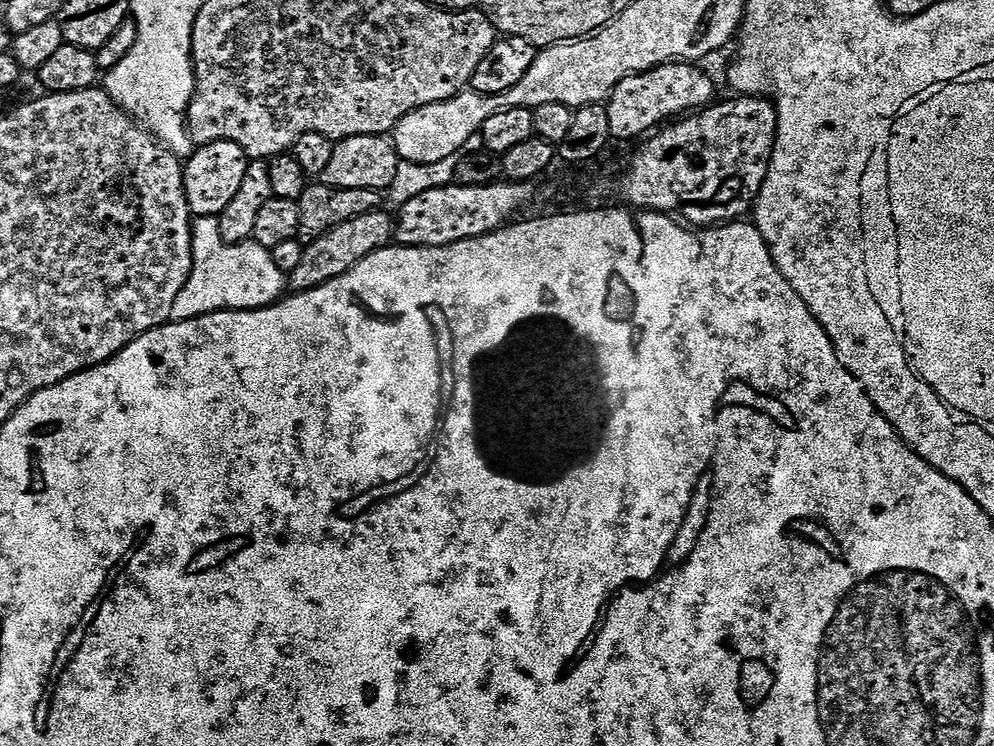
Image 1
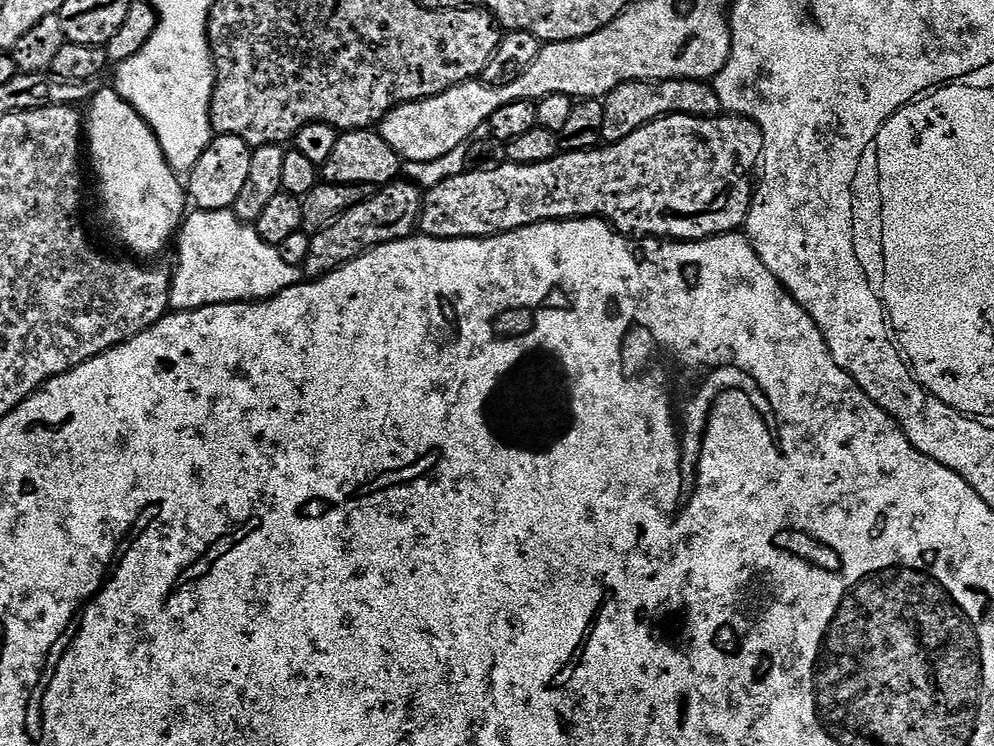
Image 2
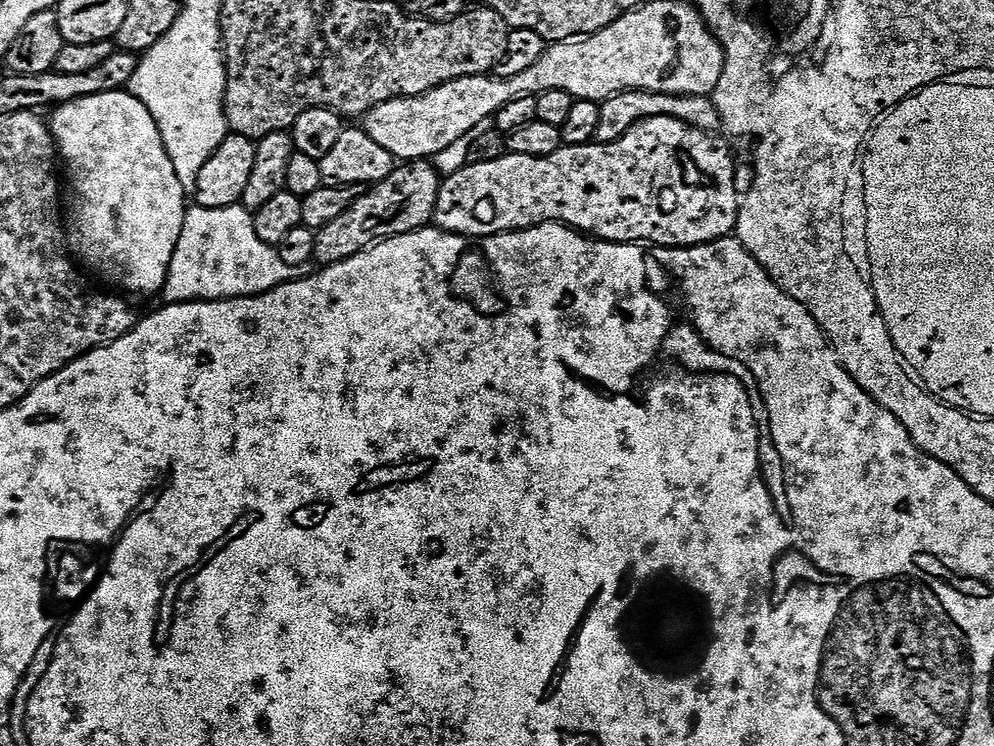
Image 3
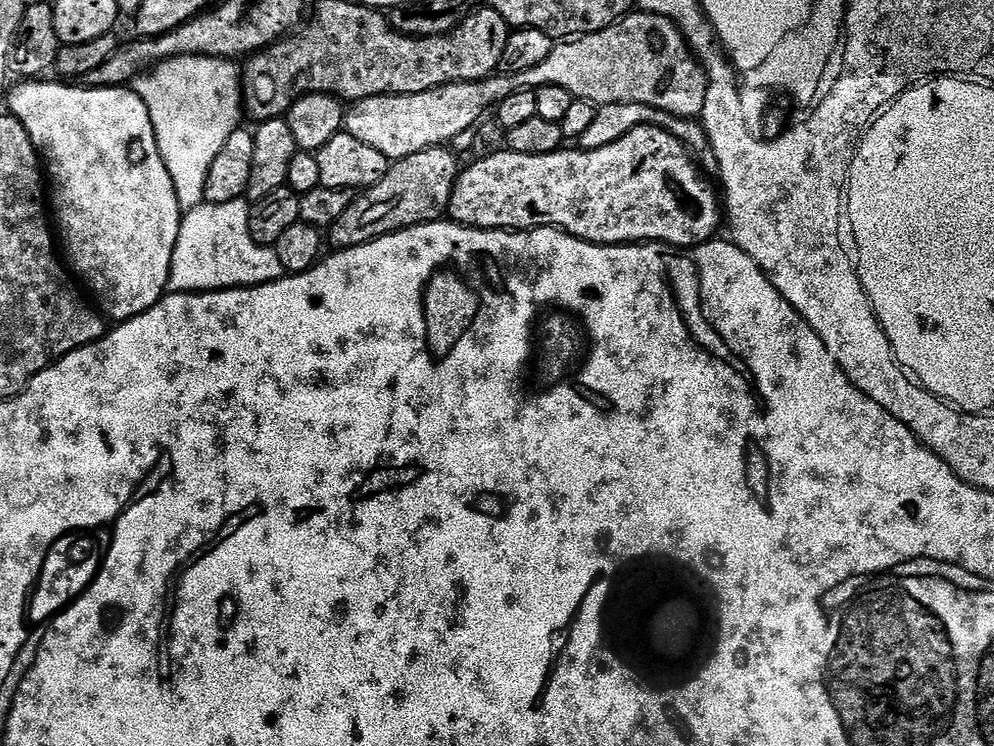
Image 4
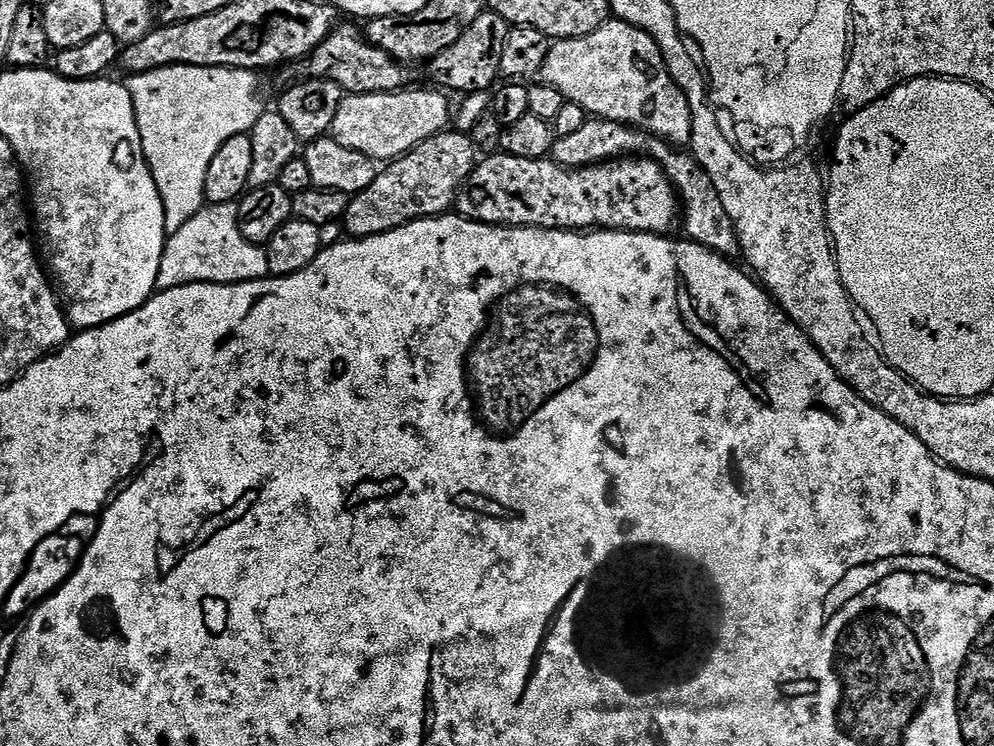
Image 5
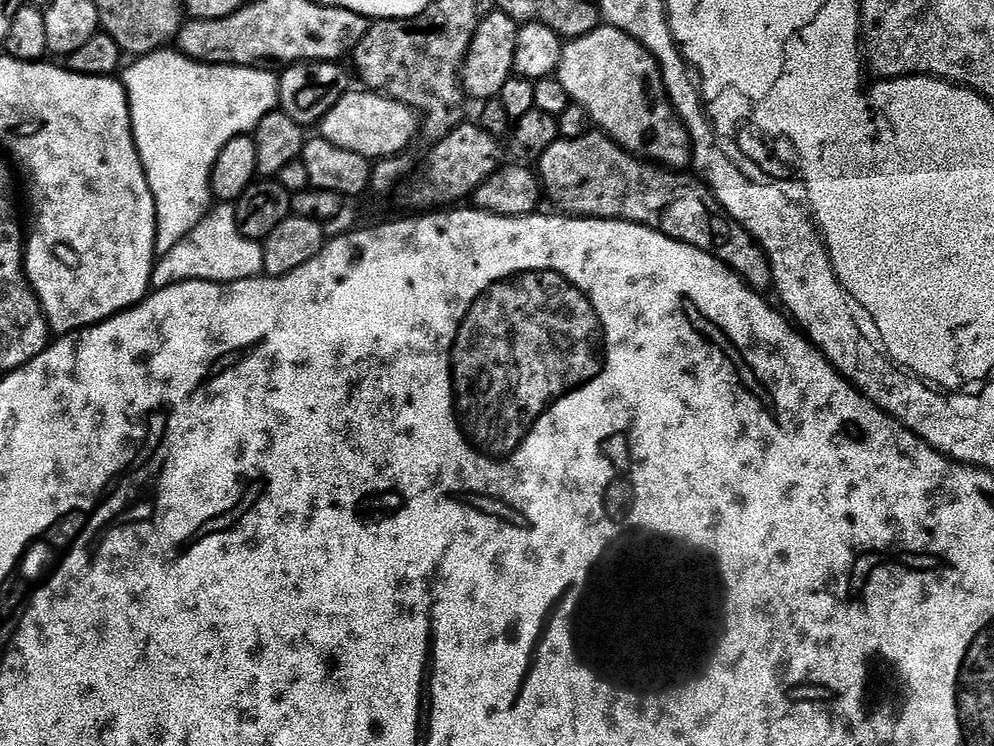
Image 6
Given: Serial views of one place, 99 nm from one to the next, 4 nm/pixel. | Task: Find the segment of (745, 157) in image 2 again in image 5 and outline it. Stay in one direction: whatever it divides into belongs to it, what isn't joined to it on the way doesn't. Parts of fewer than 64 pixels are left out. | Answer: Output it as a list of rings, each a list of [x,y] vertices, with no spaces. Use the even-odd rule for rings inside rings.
[[[492,154],[481,159],[468,178],[458,197],[458,212],[469,220],[480,220],[484,224],[495,224],[497,226],[511,226],[513,228],[562,228],[565,230],[619,230],[622,232],[650,232],[653,234],[664,234],[668,227],[676,220],[676,215],[681,215],[682,201],[677,193],[676,186],[671,175],[664,173],[664,168],[656,160],[624,160],[628,158],[617,158],[606,164],[594,164],[591,168],[566,168],[563,164],[557,164],[551,158],[543,160],[531,160],[530,158],[518,158],[507,154]]]

